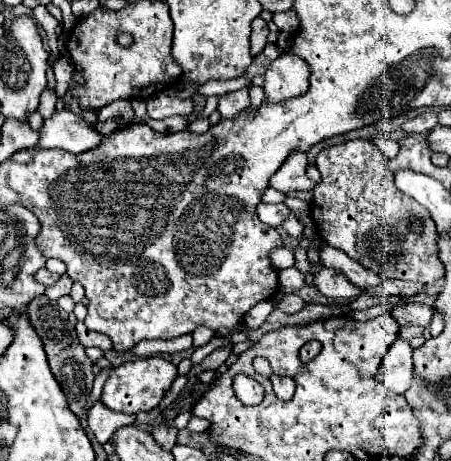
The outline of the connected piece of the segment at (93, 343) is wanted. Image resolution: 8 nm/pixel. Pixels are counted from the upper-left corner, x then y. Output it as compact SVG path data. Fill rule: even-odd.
M77 321L75 329L77 329L77 337L79 337L79 341L81 341L83 347L99 347L103 351L109 351L111 349L111 339L107 335L95 333L95 331L87 329L85 323L81 323L81 321Z

